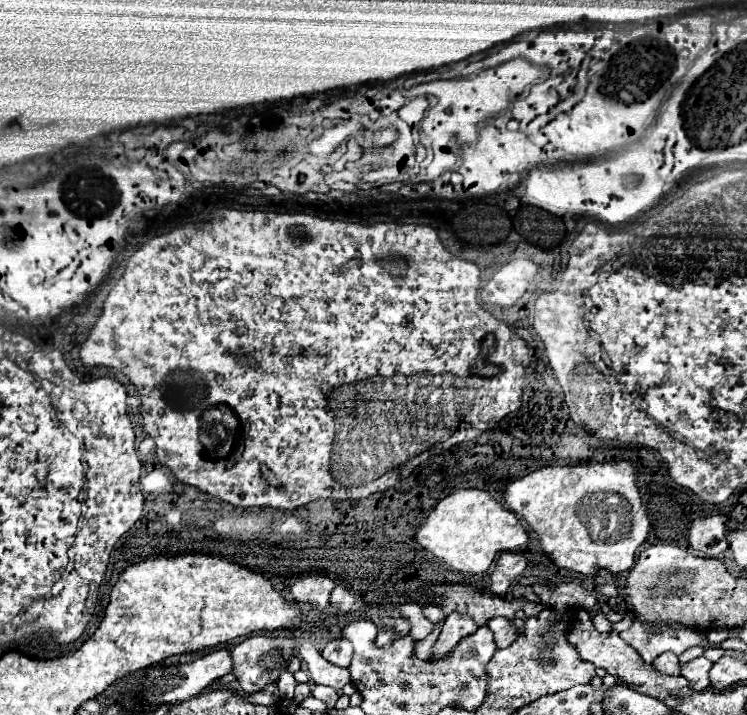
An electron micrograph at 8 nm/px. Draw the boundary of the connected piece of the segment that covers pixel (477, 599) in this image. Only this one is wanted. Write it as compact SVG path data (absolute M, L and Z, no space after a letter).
M435 587L435 603L443 607L445 615L449 615L453 609L457 609L463 615L469 615L475 619L477 625L485 625L493 617L507 617L517 625L519 631L523 631L523 619L521 611L527 615L537 615L543 611L541 603L533 603L527 599L513 599L505 601L501 597L485 595L469 587Z

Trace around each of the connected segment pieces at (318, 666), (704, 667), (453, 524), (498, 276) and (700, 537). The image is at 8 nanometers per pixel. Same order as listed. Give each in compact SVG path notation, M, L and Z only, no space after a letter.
M311 635L303 639L301 649L299 649L299 657L307 663L311 679L317 685L329 685L333 689L341 689L343 685L347 685L351 681L347 669L337 667L337 665L329 663L327 659L323 659L323 655L317 651Z
M697 657L697 659L681 665L681 675L691 681L691 687L695 691L705 691L711 685L709 683L709 669L711 667L713 667L713 663L707 657Z
M457 489L439 501L423 527L417 531L415 539L421 547L429 549L457 571L485 573L501 551L525 547L529 543L529 533L515 513L507 511L507 507L491 497L491 493L483 489Z
M515 259L505 263L481 290L483 303L509 307L513 305L533 281L537 265L529 259Z
M711 515L695 519L689 529L689 543L705 557L725 553L727 547L727 515Z

